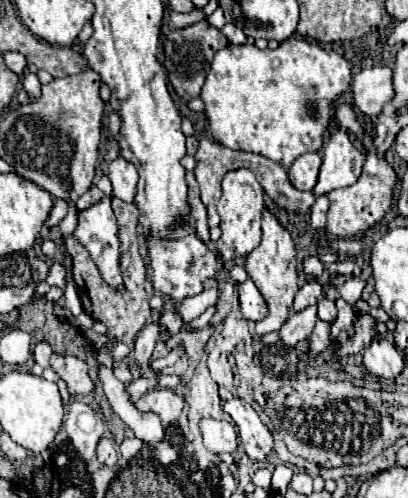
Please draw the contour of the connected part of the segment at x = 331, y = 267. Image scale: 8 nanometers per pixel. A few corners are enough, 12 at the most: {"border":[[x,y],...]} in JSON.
{"border":[[350,259],[333,264],[323,263],[333,274],[359,276],[362,269]]}

